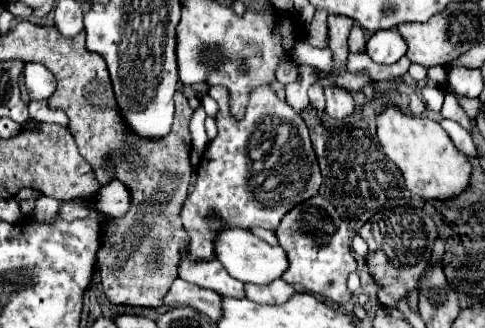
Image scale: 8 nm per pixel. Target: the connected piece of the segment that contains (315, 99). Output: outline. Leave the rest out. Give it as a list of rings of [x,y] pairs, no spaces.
[[[312,84],[312,86],[310,86],[308,98],[310,98],[310,104],[312,104],[316,110],[324,110],[324,90],[322,90],[320,84]]]

